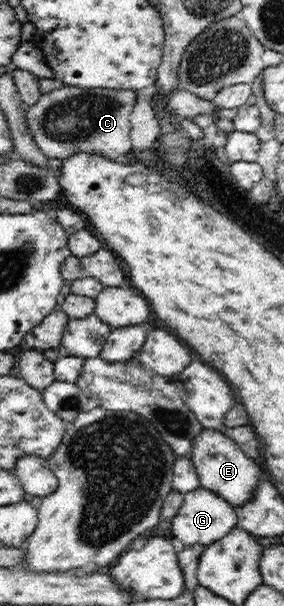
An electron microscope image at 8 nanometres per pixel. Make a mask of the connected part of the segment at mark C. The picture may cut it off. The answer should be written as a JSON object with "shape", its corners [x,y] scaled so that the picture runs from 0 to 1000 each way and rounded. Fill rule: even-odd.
{"shape":[[[215,142],[176,153],[148,155],[141,165],[113,177],[92,177],[88,190],[99,215],[113,218],[127,239],[169,261],[239,262],[268,252],[335,252],[377,259],[387,266],[408,266],[423,256],[444,256],[468,248],[461,228],[451,219],[461,215],[458,186],[486,170],[482,153],[472,150],[415,150],[415,147],[282,147],[275,144]]]}

